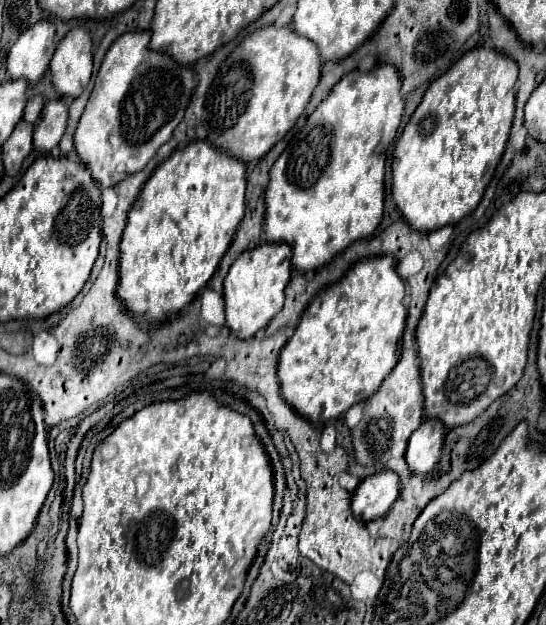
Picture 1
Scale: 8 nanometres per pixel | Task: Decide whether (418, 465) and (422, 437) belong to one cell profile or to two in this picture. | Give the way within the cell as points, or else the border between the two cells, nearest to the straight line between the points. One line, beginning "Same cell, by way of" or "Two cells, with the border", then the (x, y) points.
Same cell, by way of (419, 464)

